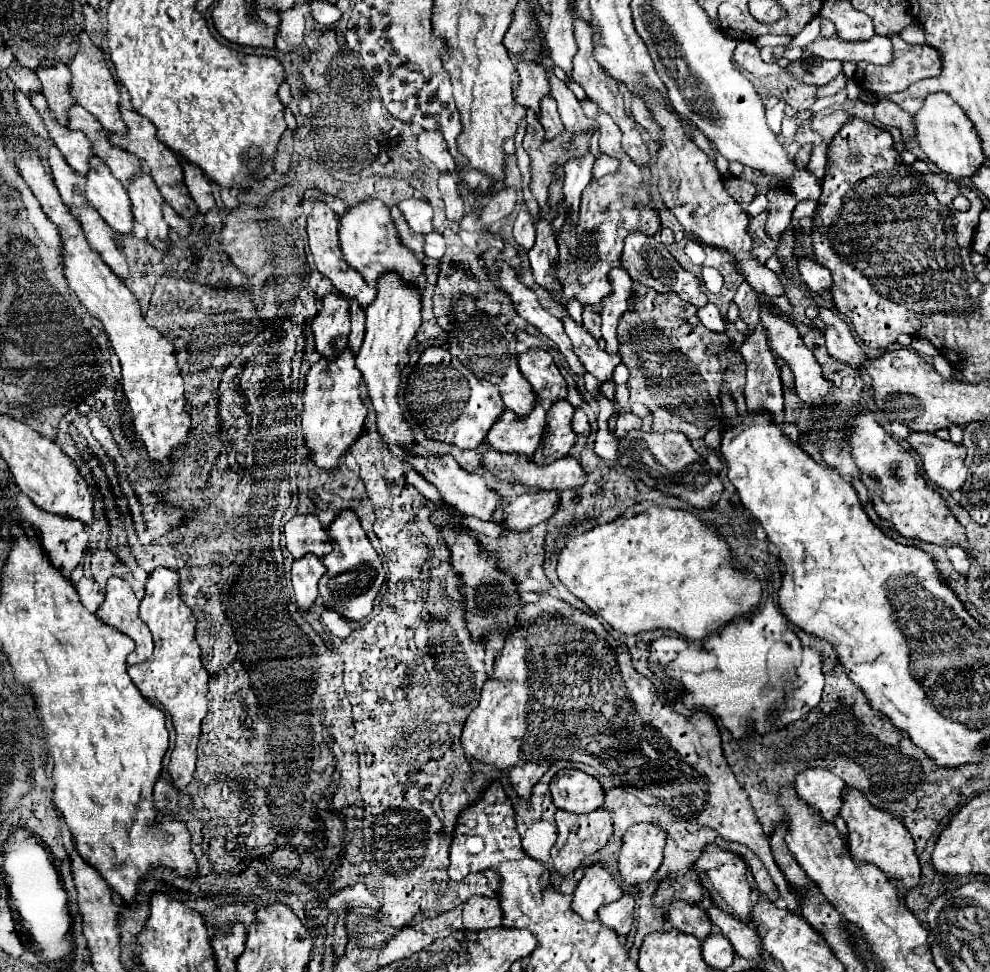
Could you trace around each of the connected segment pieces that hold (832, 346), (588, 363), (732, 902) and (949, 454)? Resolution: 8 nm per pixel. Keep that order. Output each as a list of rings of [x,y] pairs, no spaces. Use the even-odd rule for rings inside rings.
[[[821,308],[819,310],[819,318],[825,322],[825,340],[827,340],[827,352],[845,364],[851,364],[853,368],[859,368],[861,360],[865,360],[865,352],[857,346],[849,326],[829,308]]]
[[[565,310],[563,314],[563,326],[565,326],[565,332],[567,336],[571,338],[573,342],[573,350],[577,352],[579,360],[585,364],[585,368],[601,382],[605,380],[611,380],[611,372],[613,368],[621,362],[619,356],[613,356],[613,354],[607,354],[605,350],[601,350],[597,346],[597,340],[585,330],[583,324],[577,324],[569,312]]]
[[[707,844],[703,854],[697,858],[695,868],[699,872],[701,884],[709,891],[713,903],[718,908],[729,913],[737,920],[741,920],[741,922],[751,922],[751,910],[759,900],[759,890],[755,886],[755,880],[753,880],[753,874],[749,870],[749,866],[743,862],[741,856],[737,856],[733,852],[727,852],[727,850],[721,850],[715,844]]]
[[[921,432],[909,434],[907,442],[921,456],[929,480],[947,492],[961,488],[967,478],[967,466],[963,464],[965,446],[951,440],[941,440],[935,434]]]

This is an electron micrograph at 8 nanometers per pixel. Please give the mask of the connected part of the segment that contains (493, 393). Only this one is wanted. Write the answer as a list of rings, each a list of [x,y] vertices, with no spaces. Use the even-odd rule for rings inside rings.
[[[429,346],[421,352],[419,362],[407,376],[403,400],[411,418],[425,430],[429,440],[455,444],[463,450],[477,448],[485,440],[499,414],[505,410],[497,386],[489,384],[489,380],[479,380],[473,376],[473,372],[469,372],[443,346]]]

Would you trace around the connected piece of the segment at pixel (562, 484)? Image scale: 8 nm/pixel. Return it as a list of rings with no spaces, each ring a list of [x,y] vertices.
[[[483,442],[479,452],[481,452],[481,468],[485,472],[491,472],[497,480],[503,480],[509,484],[525,484],[525,486],[533,486],[533,488],[541,488],[541,490],[567,490],[567,488],[577,488],[577,486],[585,484],[585,480],[587,480],[581,464],[571,456],[563,456],[561,460],[555,460],[553,464],[539,466],[539,464],[533,464],[527,456],[493,452],[493,448],[489,448],[489,442]]]

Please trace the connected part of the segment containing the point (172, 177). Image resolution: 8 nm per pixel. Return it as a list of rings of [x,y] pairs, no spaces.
[[[119,106],[119,112],[127,126],[127,132],[125,134],[109,132],[109,140],[115,146],[135,154],[137,158],[143,158],[151,168],[151,176],[157,186],[183,184],[181,164],[177,162],[177,156],[173,156],[173,152],[169,152],[165,144],[161,144],[161,140],[155,134],[155,126],[145,116],[137,114],[133,108]]]

